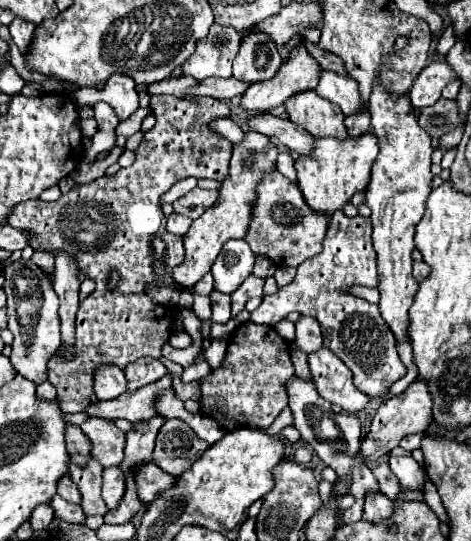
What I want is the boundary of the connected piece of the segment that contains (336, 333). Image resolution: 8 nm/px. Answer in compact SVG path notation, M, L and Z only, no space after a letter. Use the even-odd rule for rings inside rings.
M337 211L323 241L323 251L297 267L295 279L281 287L275 295L263 297L263 303L251 313L251 321L259 325L277 325L291 311L311 315L319 321L323 333L323 345L329 347L353 373L353 385L371 397L381 397L389 387L407 373L407 367L399 359L395 349L395 335L381 319L379 307L365 299L343 293L351 285L377 285L377 257L371 243L371 219L369 217L345 217Z

